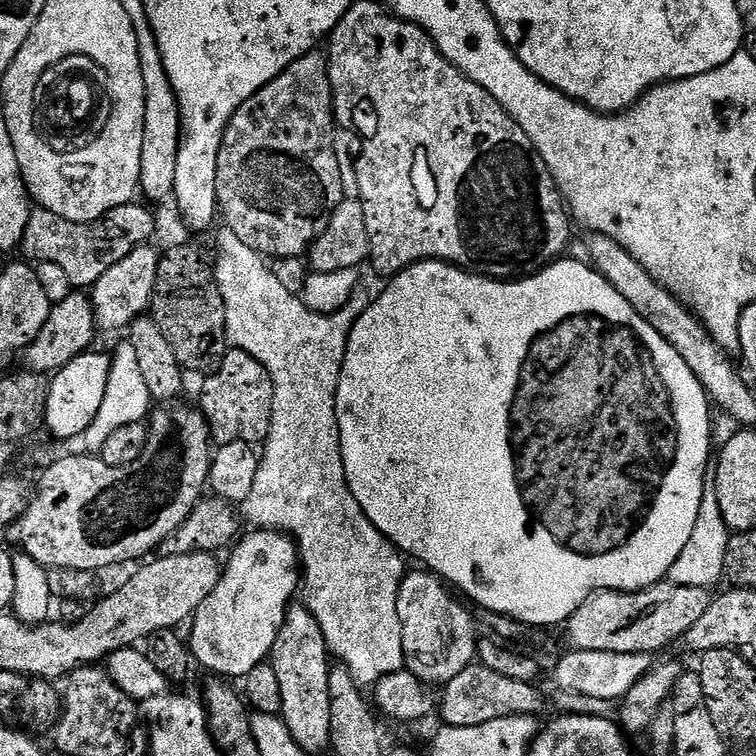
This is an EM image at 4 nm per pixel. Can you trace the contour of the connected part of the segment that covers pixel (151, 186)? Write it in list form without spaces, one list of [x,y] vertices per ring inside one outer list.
[[[131,12],[130,22],[136,27],[138,38],[138,60],[142,62],[142,82],[144,83],[144,137],[142,138],[142,166],[140,167],[139,191],[152,200],[164,200],[173,195],[172,187],[176,177],[176,159],[180,149],[180,107],[176,92],[164,72],[164,62],[160,57],[160,47],[152,28],[148,24],[146,12]]]

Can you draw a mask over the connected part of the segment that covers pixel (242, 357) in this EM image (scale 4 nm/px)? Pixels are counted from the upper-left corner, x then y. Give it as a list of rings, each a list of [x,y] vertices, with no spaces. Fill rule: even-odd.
[[[232,348],[224,353],[223,360],[205,380],[208,381],[204,384],[204,393],[200,396],[198,407],[208,420],[213,441],[217,445],[230,442],[263,445],[270,434],[274,386],[261,360],[242,350]]]

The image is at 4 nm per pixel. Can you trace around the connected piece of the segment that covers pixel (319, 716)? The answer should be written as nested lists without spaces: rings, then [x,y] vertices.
[[[296,602],[284,616],[284,624],[278,630],[278,638],[272,647],[270,663],[282,689],[282,710],[280,716],[286,722],[294,742],[309,754],[328,752],[332,743],[330,734],[330,653],[328,643],[322,634],[322,626],[314,614],[303,603]]]

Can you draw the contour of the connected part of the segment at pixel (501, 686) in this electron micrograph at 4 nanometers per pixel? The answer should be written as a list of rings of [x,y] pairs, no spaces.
[[[479,662],[449,680],[443,692],[444,697],[441,695],[438,700],[438,716],[440,712],[443,723],[450,728],[482,726],[498,718],[536,714],[540,708],[540,692],[536,686],[506,678],[506,674],[498,674]]]

